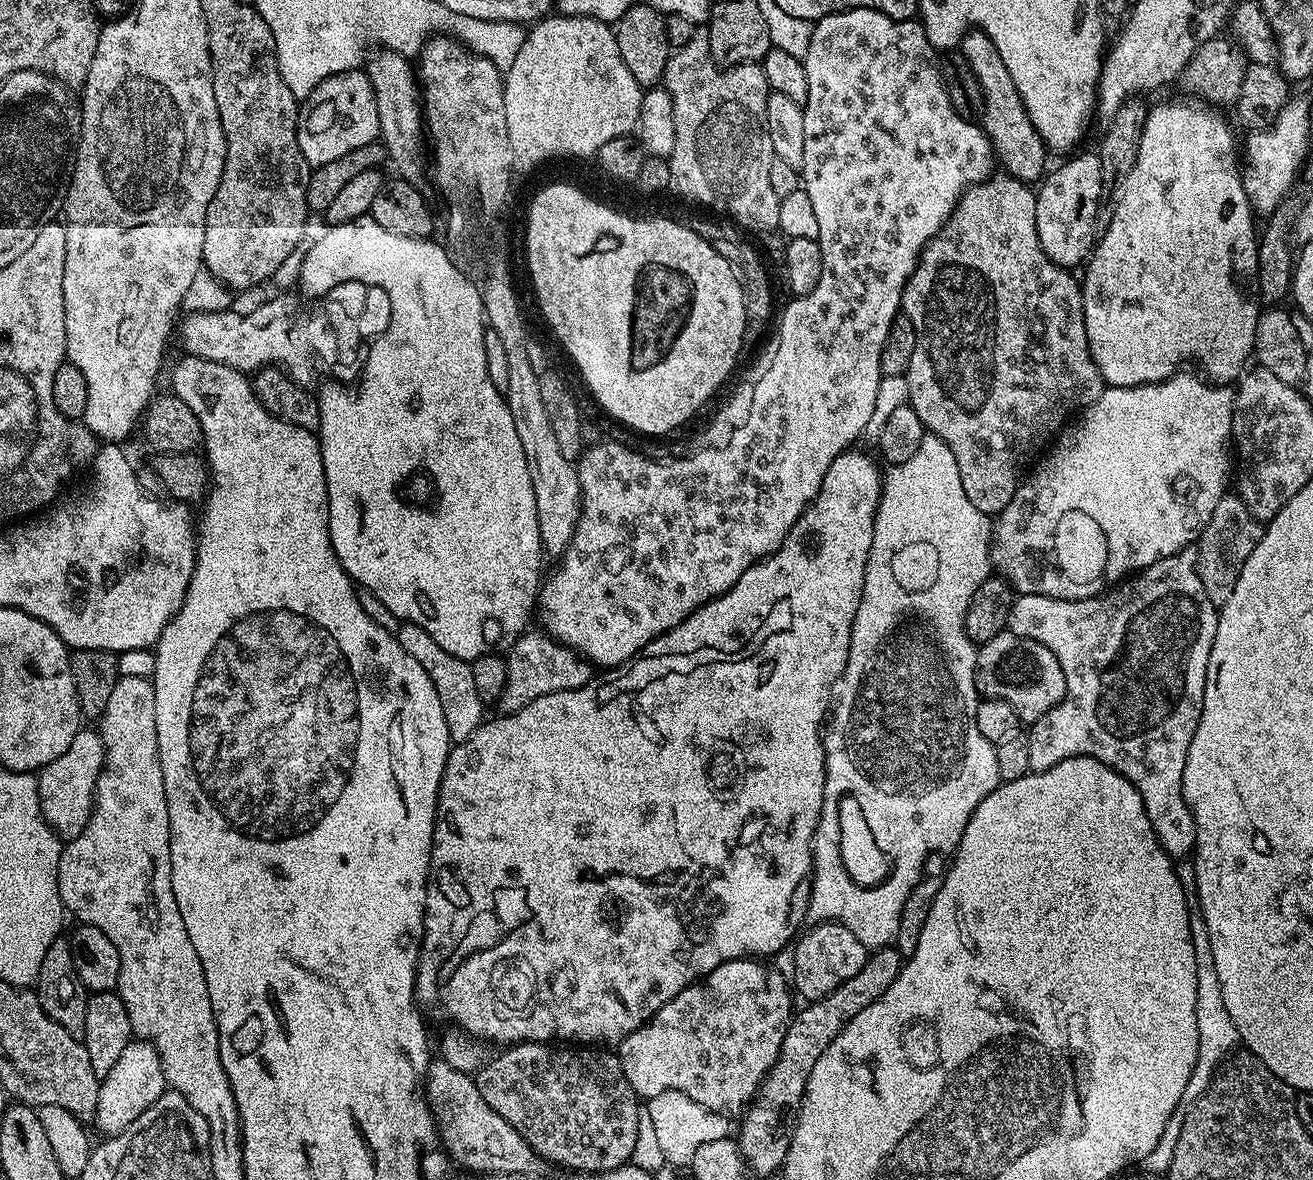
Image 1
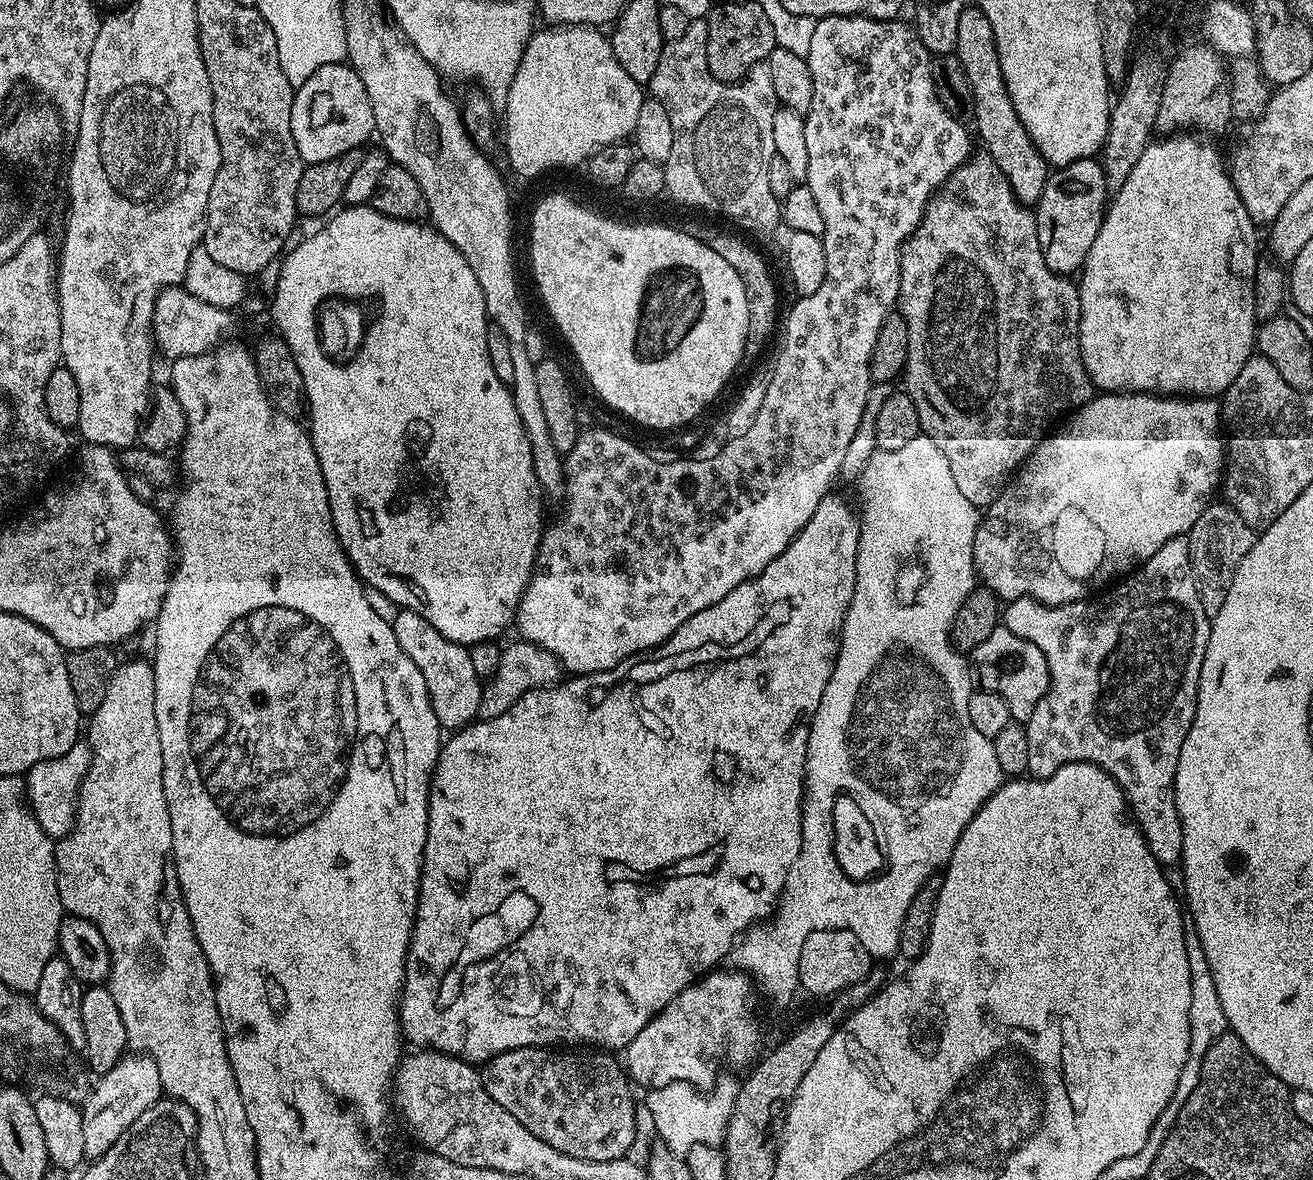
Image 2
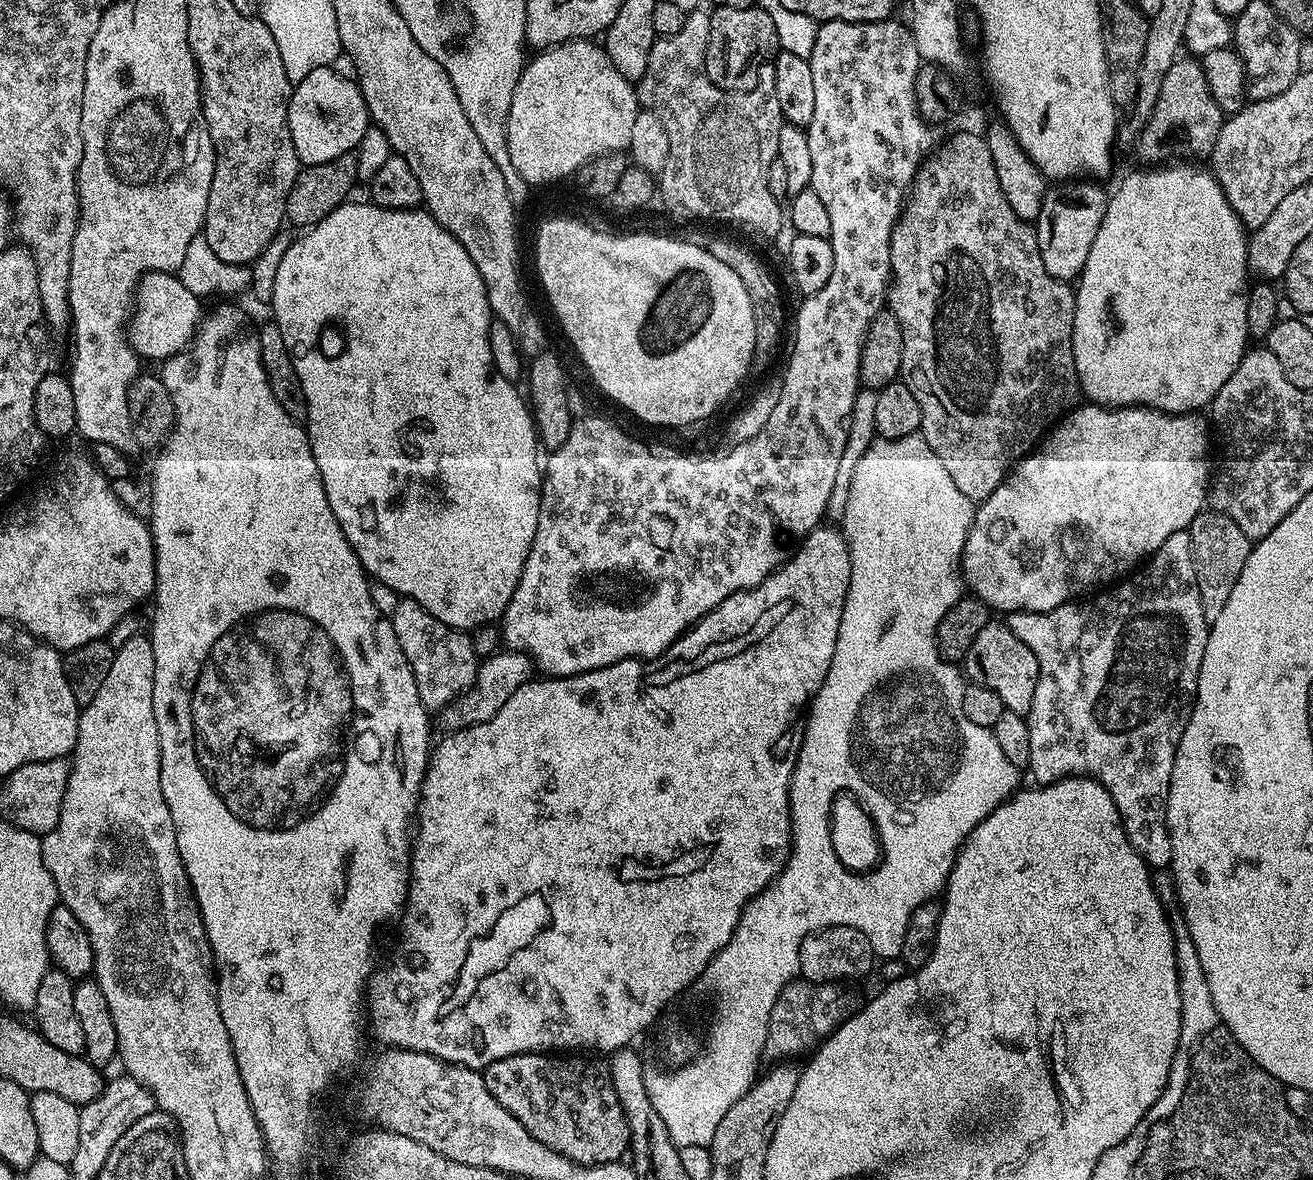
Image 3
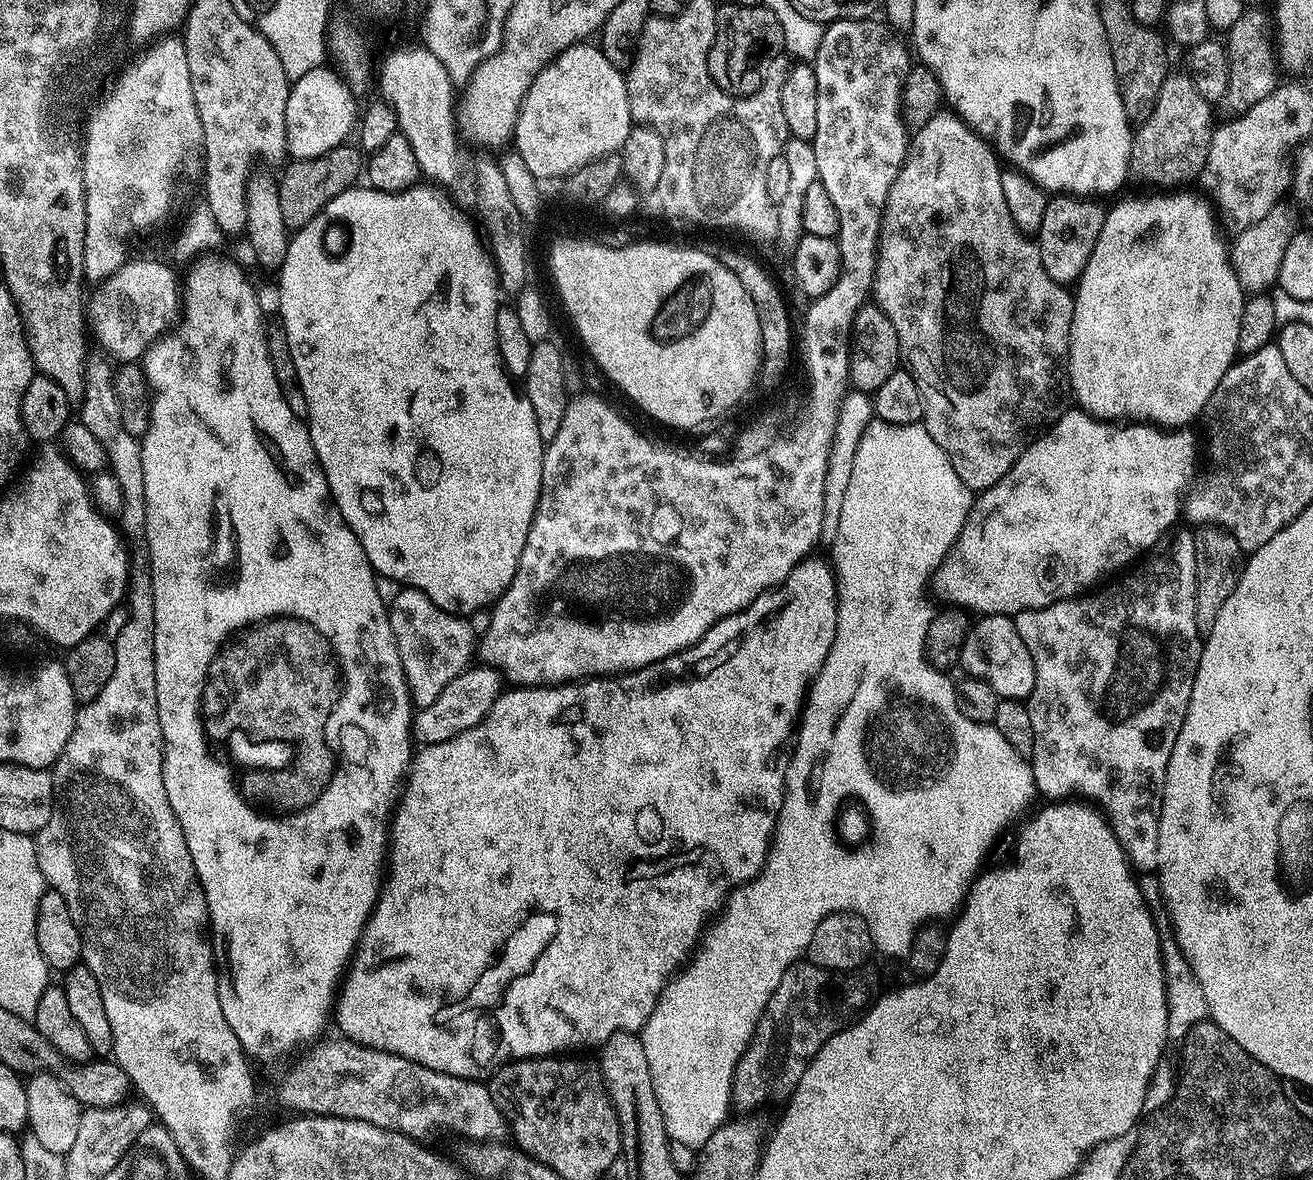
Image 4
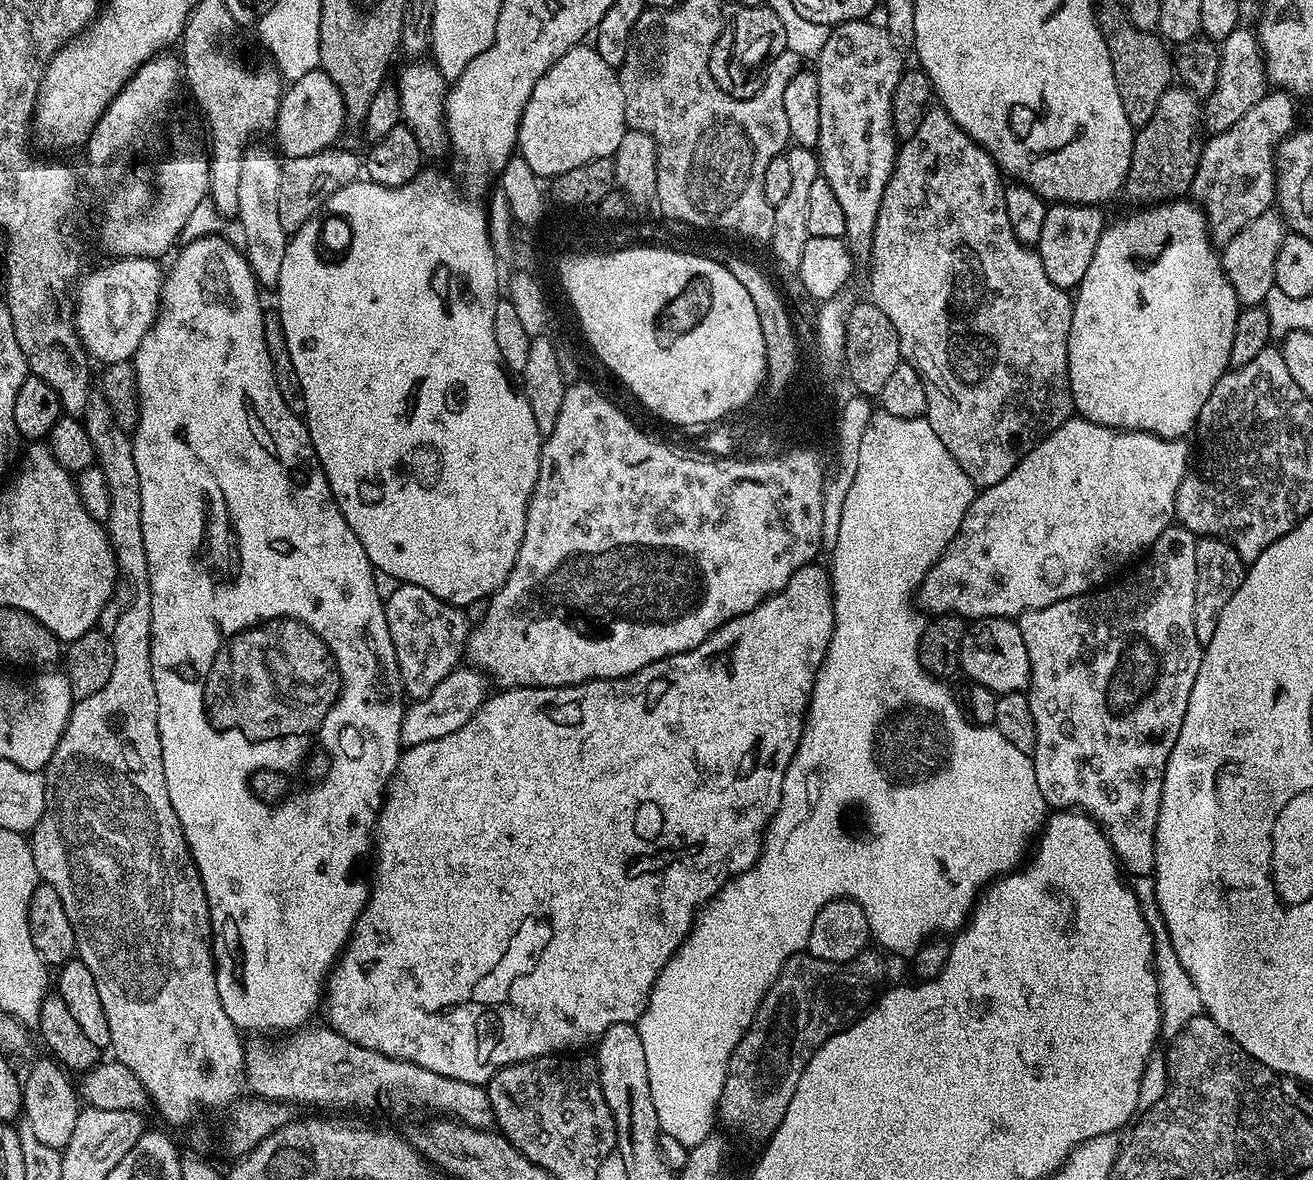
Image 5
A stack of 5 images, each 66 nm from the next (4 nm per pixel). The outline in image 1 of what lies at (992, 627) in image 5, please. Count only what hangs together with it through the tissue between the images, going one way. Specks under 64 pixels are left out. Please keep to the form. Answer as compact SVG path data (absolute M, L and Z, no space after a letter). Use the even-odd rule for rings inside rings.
M1010 631L999 632L990 642L979 645L976 653L976 691L989 700L1010 702L1014 714L1030 726L1046 714L1066 694L1066 674L1058 666L1058 658L1046 646Z

